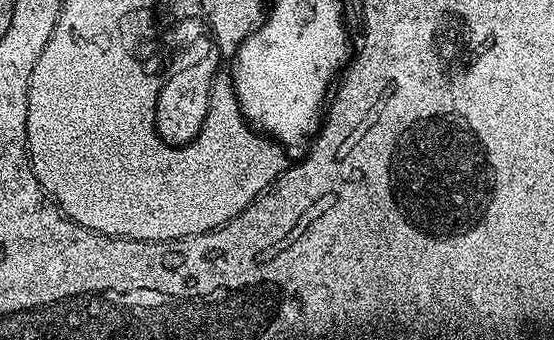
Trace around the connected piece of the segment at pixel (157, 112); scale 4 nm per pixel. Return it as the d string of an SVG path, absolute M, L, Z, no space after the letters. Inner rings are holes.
M199 39L199 43L179 43L175 51L179 51L179 59L171 59L172 75L168 76L165 85L161 85L161 93L155 98L154 107L149 108L149 114L159 135L187 143L197 137L201 125L210 116L214 82L232 60L223 55L223 47L219 47L219 43L211 43L211 47L207 47L207 39ZM207 51L211 51L211 55L207 55Z

